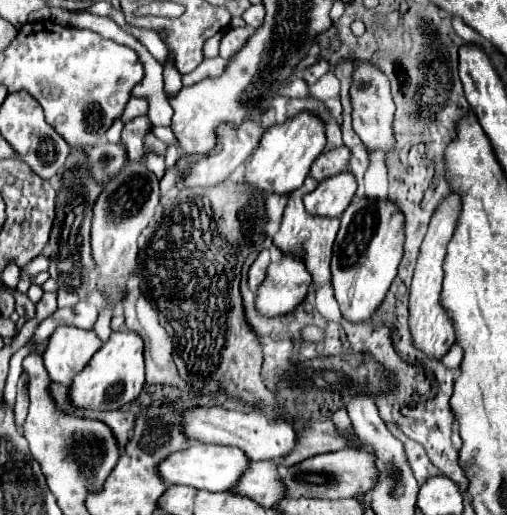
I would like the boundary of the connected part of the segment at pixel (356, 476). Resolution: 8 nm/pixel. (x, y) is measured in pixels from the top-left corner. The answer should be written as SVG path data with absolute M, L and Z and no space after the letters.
M360 449L360 451L334 451L334 453L324 453L310 457L306 461L294 467L286 469L286 487L288 487L288 497L324 497L324 499L342 499L342 497L358 497L366 495L374 489L378 483L378 469L374 463L374 455L370 451Z

